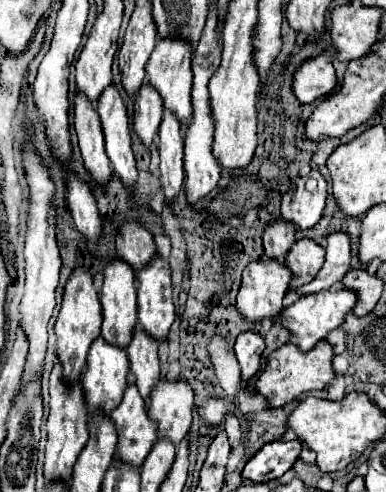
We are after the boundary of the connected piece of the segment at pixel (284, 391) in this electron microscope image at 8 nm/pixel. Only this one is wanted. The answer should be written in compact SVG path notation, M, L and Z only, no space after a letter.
M320 340L310 352L300 352L294 344L284 344L266 356L266 366L256 380L256 392L268 400L270 408L280 408L296 402L304 392L324 390L336 378L332 370L332 358L332 346L326 340Z

